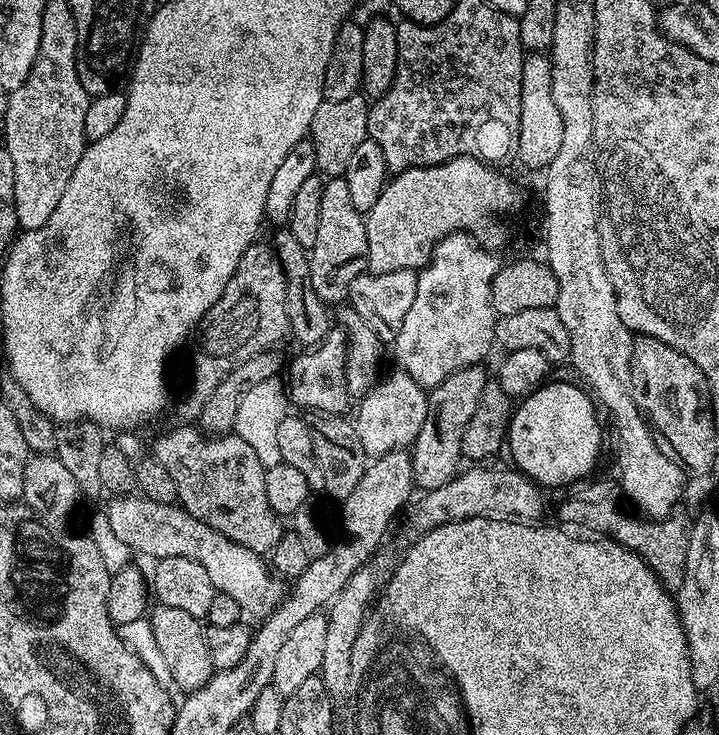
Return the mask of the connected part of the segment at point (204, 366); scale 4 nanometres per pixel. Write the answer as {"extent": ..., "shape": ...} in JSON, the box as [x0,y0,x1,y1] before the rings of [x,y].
{"extent":[180,242,288,417],"shape":[[[257,242],[242,254],[238,270],[222,290],[222,298],[200,320],[194,336],[196,349],[192,352],[192,389],[180,404],[181,414],[199,417],[200,407],[218,390],[218,382],[230,370],[246,362],[246,358],[254,358],[254,354],[273,351],[288,335],[284,271],[271,243]]]}

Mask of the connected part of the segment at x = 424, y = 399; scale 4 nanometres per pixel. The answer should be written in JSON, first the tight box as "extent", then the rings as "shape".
{"extent":[354,370,428,457],"shape":[[[393,370],[385,375],[375,388],[371,388],[366,395],[359,397],[360,409],[354,415],[354,423],[358,430],[358,438],[362,438],[362,446],[369,457],[380,457],[390,451],[407,449],[418,438],[418,430],[422,430],[422,422],[426,422],[428,413],[428,392],[421,384],[414,382],[410,374]]]}

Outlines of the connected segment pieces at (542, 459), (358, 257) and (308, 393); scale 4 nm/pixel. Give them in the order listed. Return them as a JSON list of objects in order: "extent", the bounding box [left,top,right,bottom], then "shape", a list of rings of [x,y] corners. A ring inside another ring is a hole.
[{"extent":[506,383,600,489],"shape":[[[552,383],[541,384],[515,405],[512,420],[508,423],[506,441],[507,451],[512,451],[511,463],[529,480],[545,489],[560,488],[563,484],[572,484],[575,480],[582,479],[595,466],[596,459],[600,456],[600,420],[596,417],[597,405],[593,397],[579,383]]]},{"extent":[308,176,368,306],"shape":[[[334,176],[324,181],[318,235],[314,237],[308,261],[314,294],[318,294],[318,298],[322,298],[322,302],[329,306],[343,305],[348,299],[350,282],[354,282],[354,278],[361,276],[368,267],[364,216],[354,206],[343,176]]]},{"extent":[286,326,350,414],"shape":[[[339,326],[329,327],[326,338],[321,344],[317,344],[315,348],[301,351],[301,356],[296,356],[292,360],[292,365],[287,365],[286,376],[288,372],[288,380],[286,379],[286,391],[290,397],[291,403],[296,404],[300,408],[309,408],[312,414],[344,414],[349,410],[348,403],[350,397],[348,395],[348,387],[346,386],[346,354],[348,353],[348,336],[343,328]]]}]

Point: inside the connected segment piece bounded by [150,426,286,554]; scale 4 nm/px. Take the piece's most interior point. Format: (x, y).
(219, 480)

